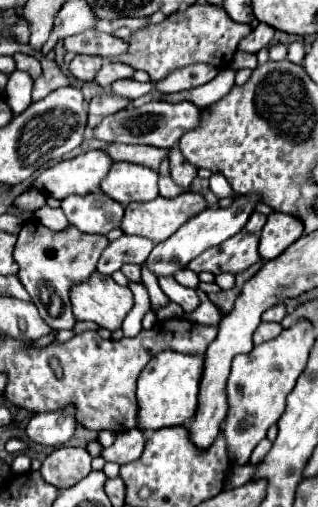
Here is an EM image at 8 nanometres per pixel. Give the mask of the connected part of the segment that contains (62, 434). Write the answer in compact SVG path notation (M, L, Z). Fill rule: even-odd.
M73 408L35 414L27 424L27 436L31 442L43 446L61 446L75 432L75 414Z

